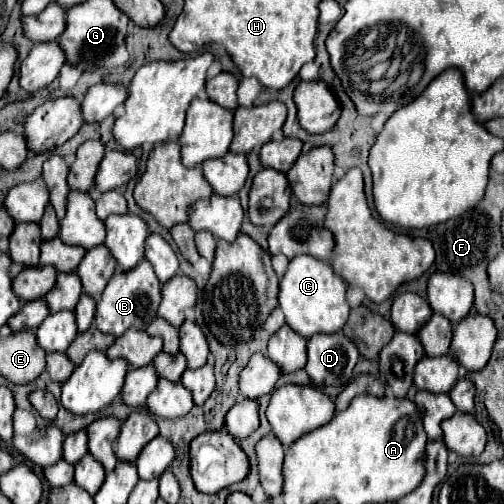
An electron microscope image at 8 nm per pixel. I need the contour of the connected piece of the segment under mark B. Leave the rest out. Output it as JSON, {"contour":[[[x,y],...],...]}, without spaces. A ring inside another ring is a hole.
{"contour":[[[143,259],[131,271],[115,273],[111,277],[111,281],[107,283],[107,287],[103,291],[101,301],[97,303],[95,325],[97,325],[99,331],[111,333],[115,337],[123,335],[131,327],[145,329],[147,323],[151,323],[157,317],[159,303],[161,303],[161,285],[159,285],[159,279],[157,279],[155,271],[153,271],[151,263],[147,263],[147,259]]]}

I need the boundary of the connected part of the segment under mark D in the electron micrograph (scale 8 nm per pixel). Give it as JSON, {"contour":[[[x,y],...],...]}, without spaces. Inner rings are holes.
{"contour":[[[319,333],[307,343],[305,371],[317,387],[347,385],[359,361],[359,349],[343,333]]]}

